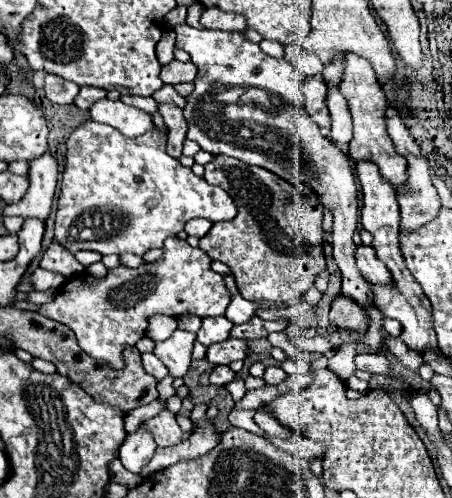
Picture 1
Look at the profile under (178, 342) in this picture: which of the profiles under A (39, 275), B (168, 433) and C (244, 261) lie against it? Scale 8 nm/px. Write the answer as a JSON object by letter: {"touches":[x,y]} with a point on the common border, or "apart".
{"A":"apart","B":"apart","C":"apart"}

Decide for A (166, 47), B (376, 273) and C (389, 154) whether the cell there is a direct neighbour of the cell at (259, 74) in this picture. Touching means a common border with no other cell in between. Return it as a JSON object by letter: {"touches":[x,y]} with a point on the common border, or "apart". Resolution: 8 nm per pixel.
{"A":{"touches":[175,36]},"B":{"touches":[357,266]},"C":{"touches":[349,156]}}

